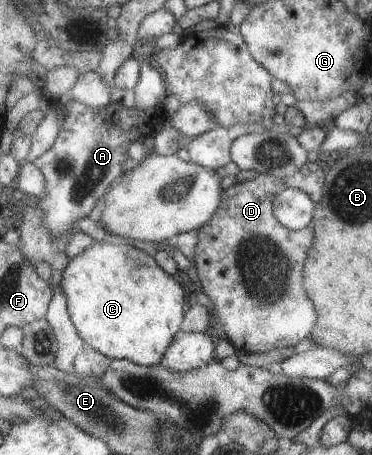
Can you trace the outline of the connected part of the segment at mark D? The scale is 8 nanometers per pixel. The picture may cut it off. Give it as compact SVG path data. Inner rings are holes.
M307 162L294 176L278 178L274 174L262 174L252 180L237 182L222 192L222 206L214 218L204 224L199 231L195 246L195 267L203 292L214 305L213 319L217 319L226 332L227 340L240 354L262 354L274 348L296 346L308 338L316 324L318 316L308 292L304 288L304 264L308 250L314 242L315 230L311 224L292 230L286 228L275 215L274 199L279 192L288 186L296 186L306 192L316 203L324 196L324 170L318 164Z

